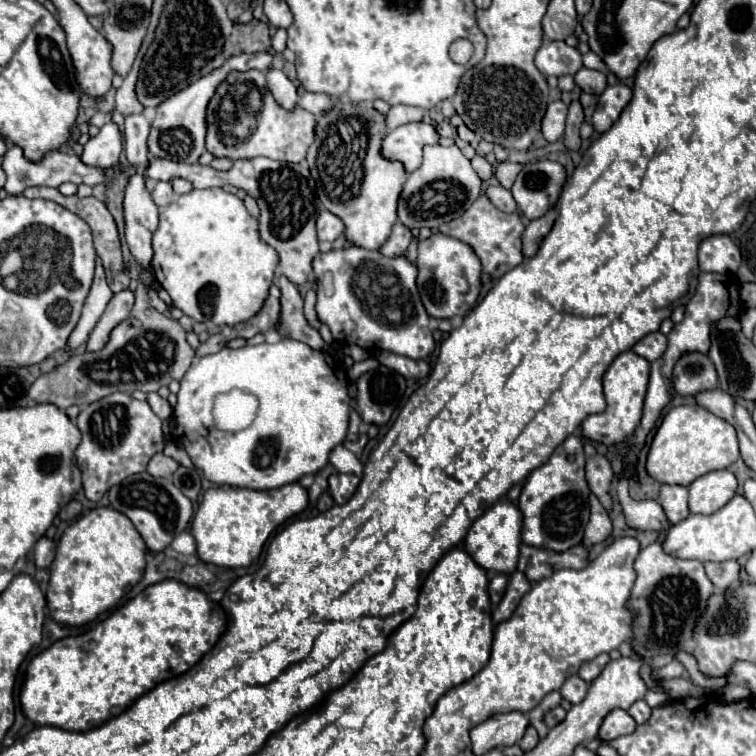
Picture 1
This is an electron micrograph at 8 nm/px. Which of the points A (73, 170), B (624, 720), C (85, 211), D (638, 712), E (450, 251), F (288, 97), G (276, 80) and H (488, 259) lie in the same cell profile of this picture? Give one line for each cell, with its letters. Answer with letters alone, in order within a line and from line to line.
A
B
C
D
E
F G
H

